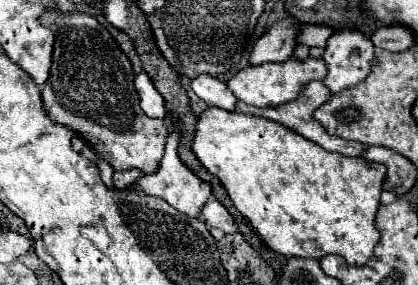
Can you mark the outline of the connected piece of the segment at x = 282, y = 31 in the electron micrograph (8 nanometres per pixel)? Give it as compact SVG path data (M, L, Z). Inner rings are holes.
M286 17L284 21L270 27L252 47L250 65L260 65L268 61L284 61L296 49L296 35L298 35L298 21Z

